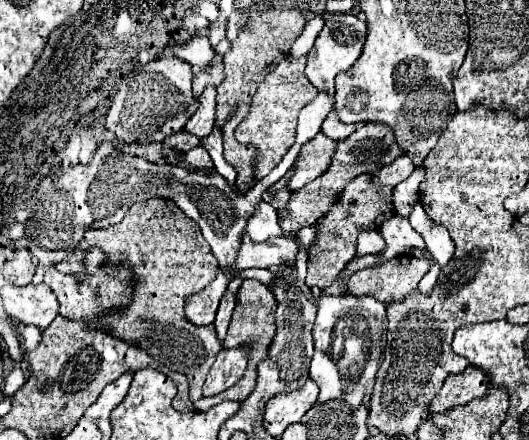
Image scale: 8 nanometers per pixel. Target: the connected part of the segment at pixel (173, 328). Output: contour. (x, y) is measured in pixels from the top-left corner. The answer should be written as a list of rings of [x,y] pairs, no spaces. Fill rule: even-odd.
[[[167,198],[137,202],[127,210],[119,224],[89,230],[77,250],[55,268],[63,274],[75,276],[77,280],[87,280],[87,270],[81,260],[95,246],[99,246],[105,254],[103,268],[129,268],[135,284],[127,308],[111,310],[91,322],[85,322],[87,328],[113,334],[131,346],[139,346],[169,370],[185,374],[189,378],[189,398],[193,402],[199,400],[205,376],[223,348],[213,324],[199,328],[185,316],[187,296],[201,292],[219,274],[219,264],[209,244],[203,240],[199,224],[183,216],[183,212]]]

